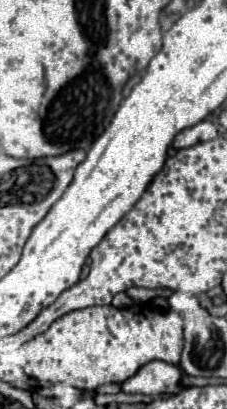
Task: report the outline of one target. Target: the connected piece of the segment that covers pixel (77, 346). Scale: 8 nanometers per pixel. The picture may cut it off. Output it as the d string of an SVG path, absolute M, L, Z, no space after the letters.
M105 305L105 307L77 309L53 321L45 333L33 337L21 347L21 367L29 377L41 383L69 383L71 387L93 391L105 383L127 381L127 377L133 377L145 363L155 359L167 363L179 363L181 349L183 349L183 317L179 317L179 313L175 311L157 313L143 305L133 305L125 309Z

